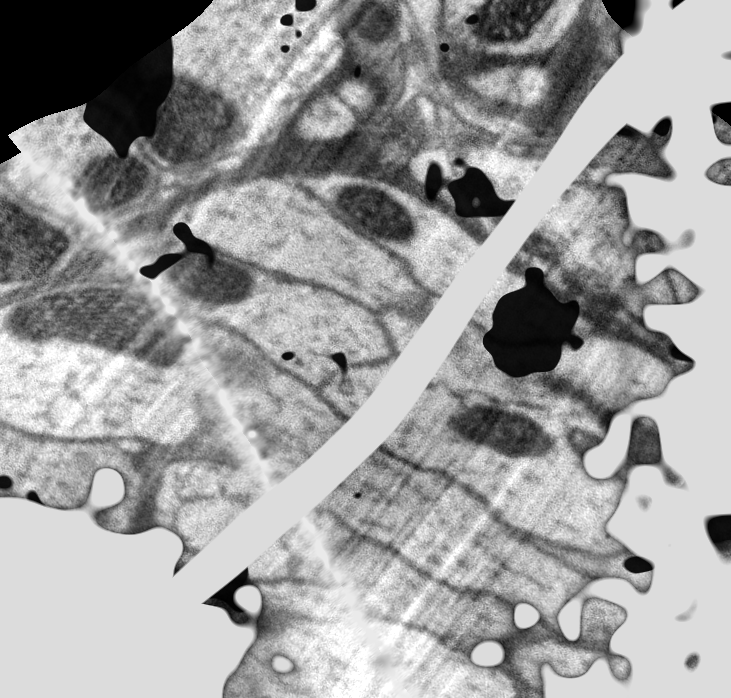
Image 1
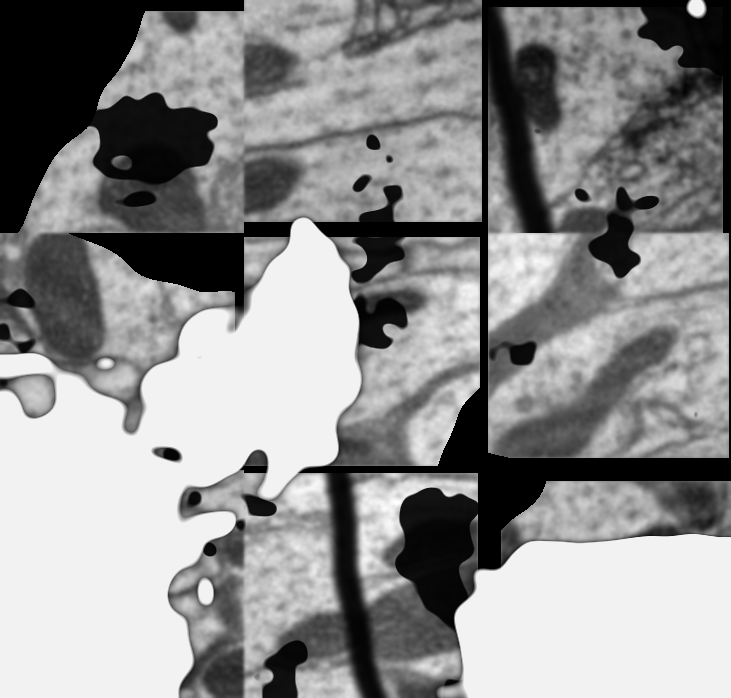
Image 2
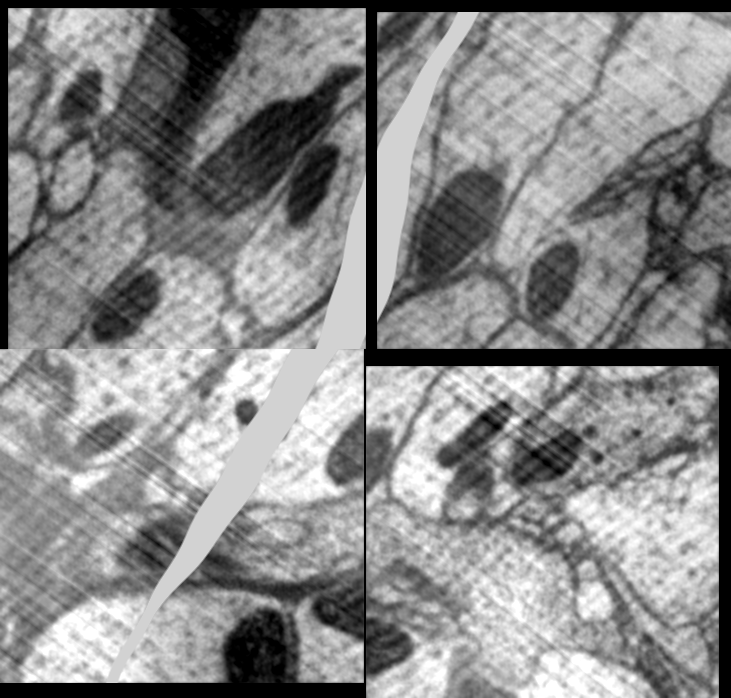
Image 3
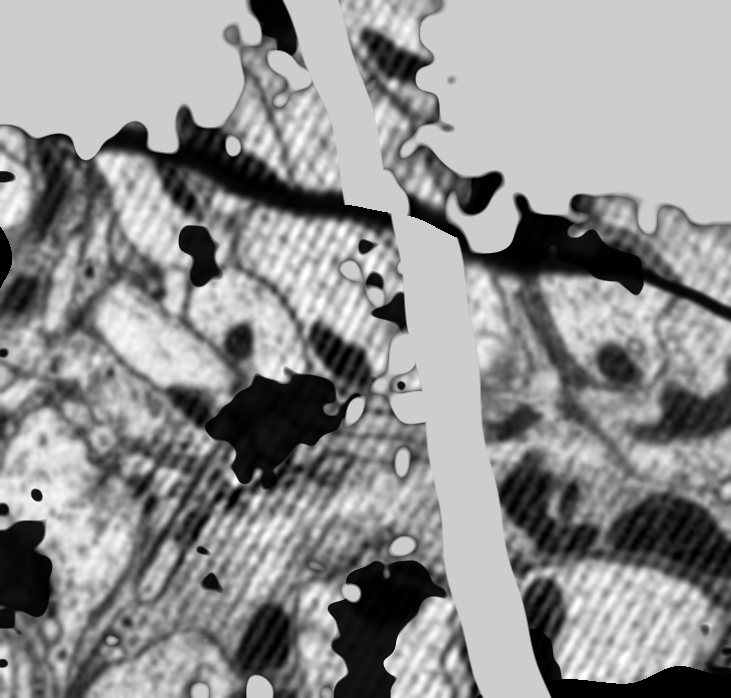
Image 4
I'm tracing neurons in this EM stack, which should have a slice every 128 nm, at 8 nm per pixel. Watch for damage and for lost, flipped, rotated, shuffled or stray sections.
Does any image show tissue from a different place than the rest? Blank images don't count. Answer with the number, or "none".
none

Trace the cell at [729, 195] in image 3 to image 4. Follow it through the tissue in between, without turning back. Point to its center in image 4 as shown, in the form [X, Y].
[0, 192]

